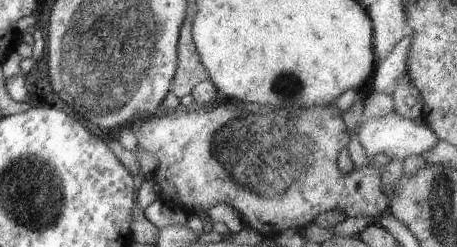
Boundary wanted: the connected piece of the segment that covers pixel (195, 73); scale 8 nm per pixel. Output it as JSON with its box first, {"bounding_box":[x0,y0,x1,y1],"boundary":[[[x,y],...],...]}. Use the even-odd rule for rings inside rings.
{"bounding_box":[169,17,209,99],"boundary":[[[185,17],[181,25],[181,33],[179,33],[179,43],[177,43],[177,69],[171,81],[171,89],[169,89],[179,99],[183,95],[191,95],[191,89],[197,83],[203,83],[209,79],[209,73],[201,65],[199,53],[193,43],[191,25],[193,25],[193,17]]]}

